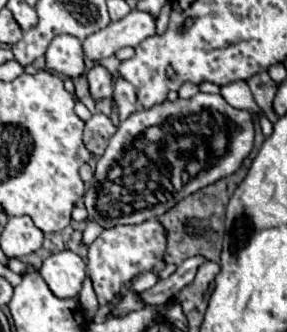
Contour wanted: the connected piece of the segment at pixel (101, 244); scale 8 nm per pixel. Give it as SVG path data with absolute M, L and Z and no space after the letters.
M157 219L143 221L139 225L123 225L103 231L87 251L87 275L93 283L95 295L101 305L109 305L121 293L121 289L145 271L159 273L165 267L163 255L167 247L167 231Z

